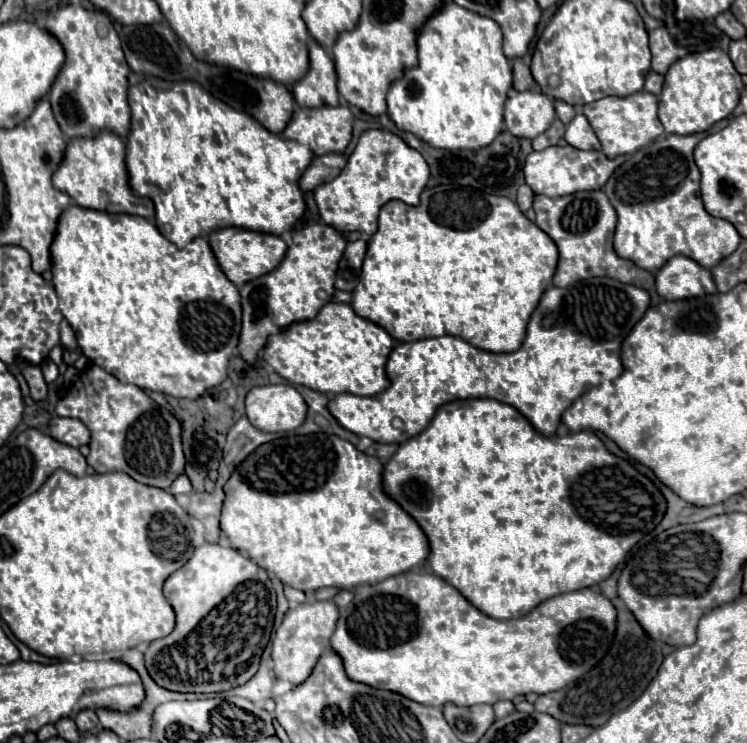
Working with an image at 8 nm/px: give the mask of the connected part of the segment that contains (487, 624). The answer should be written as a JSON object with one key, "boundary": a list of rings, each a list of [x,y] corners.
{"boundary":[[[409,570],[405,574],[387,578],[379,584],[359,588],[359,592],[351,600],[351,604],[341,610],[341,616],[337,620],[337,628],[331,636],[331,650],[339,654],[339,658],[343,660],[343,668],[345,668],[347,676],[355,682],[363,682],[371,688],[383,688],[383,690],[397,692],[397,694],[401,694],[401,696],[405,696],[413,702],[425,704],[425,706],[443,706],[447,702],[453,702],[455,706],[475,706],[475,704],[483,704],[483,702],[485,704],[495,704],[499,700],[513,700],[515,696],[529,694],[529,692],[547,694],[547,692],[553,692],[553,690],[559,690],[559,688],[567,686],[569,682],[573,682],[579,676],[583,676],[585,672],[589,672],[603,658],[605,650],[611,644],[613,632],[615,632],[615,606],[603,594],[595,592],[593,588],[583,588],[583,590],[575,590],[575,592],[567,592],[567,594],[557,594],[557,596],[541,602],[537,608],[533,608],[529,614],[525,614],[523,618],[517,618],[517,620],[495,620],[495,618],[485,616],[475,606],[471,606],[453,586],[449,586],[439,576],[435,576],[427,570]]]}

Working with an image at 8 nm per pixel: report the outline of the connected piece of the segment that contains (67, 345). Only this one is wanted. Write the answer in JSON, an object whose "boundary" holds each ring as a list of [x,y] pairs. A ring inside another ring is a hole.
{"boundary":[[[63,320],[61,322],[61,348],[63,350],[69,350],[69,352],[73,352],[73,350],[77,350],[77,340],[75,340],[75,334],[73,334],[73,330],[71,330],[71,326],[69,326],[69,322],[67,320]]]}

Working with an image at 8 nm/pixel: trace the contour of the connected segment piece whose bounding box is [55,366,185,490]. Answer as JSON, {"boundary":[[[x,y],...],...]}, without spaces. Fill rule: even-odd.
{"boundary":[[[99,366],[79,374],[79,380],[59,400],[55,412],[57,416],[79,418],[91,430],[87,464],[99,474],[125,472],[141,484],[167,490],[185,472],[179,420],[165,406],[153,402],[139,386],[121,384]]]}

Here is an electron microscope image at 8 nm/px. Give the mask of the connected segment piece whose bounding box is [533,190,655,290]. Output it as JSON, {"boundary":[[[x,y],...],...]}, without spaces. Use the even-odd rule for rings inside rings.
{"boundary":[[[587,190],[575,192],[571,196],[547,198],[535,196],[533,210],[537,214],[535,224],[553,238],[559,248],[559,264],[553,276],[553,286],[565,288],[577,280],[585,280],[591,276],[611,276],[613,280],[623,280],[625,284],[649,290],[655,284],[655,278],[649,270],[637,268],[631,260],[623,260],[613,250],[613,232],[617,224],[615,208],[609,204],[605,192]]]}

